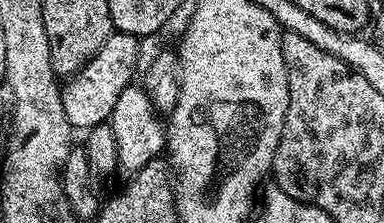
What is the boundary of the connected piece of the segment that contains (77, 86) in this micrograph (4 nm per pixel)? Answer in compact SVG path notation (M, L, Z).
M114 32L106 43L61 87L64 116L68 116L71 127L89 131L92 126L101 126L107 121L120 100L120 92L131 85L135 77L136 52L139 39L131 34Z

